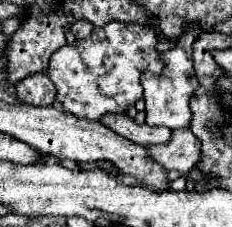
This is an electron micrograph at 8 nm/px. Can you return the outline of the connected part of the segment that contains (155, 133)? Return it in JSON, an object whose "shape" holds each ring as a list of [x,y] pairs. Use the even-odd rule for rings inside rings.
{"shape":[[[125,113],[121,115],[103,115],[101,119],[103,125],[107,125],[109,129],[113,129],[117,135],[145,145],[149,147],[151,143],[167,143],[171,139],[171,131],[167,131],[167,127],[149,127],[149,125],[137,125],[131,117],[127,117]],[[141,139],[157,139],[157,141],[141,141]]]}

